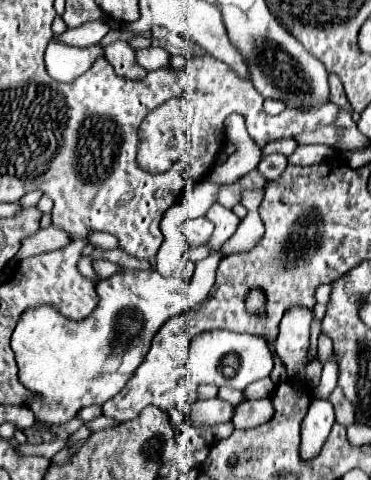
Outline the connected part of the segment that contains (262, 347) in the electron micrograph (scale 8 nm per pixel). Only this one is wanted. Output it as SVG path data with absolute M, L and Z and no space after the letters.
M205 332L193 340L189 346L189 370L191 378L199 384L215 384L229 386L237 390L245 390L251 382L267 378L273 370L273 354L265 340L257 340L257 336L249 334L233 334L233 332Z

